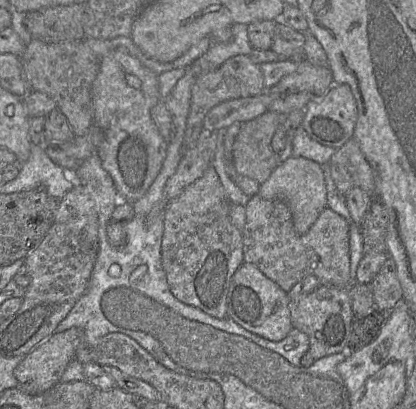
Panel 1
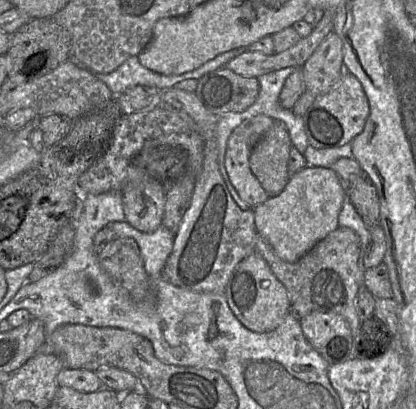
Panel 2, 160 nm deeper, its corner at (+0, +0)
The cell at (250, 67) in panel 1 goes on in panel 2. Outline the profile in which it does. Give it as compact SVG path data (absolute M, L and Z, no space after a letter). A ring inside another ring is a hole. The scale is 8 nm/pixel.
M222 67L200 77L195 94L210 113L218 116L247 109L255 102L259 88L257 77L241 76Z

